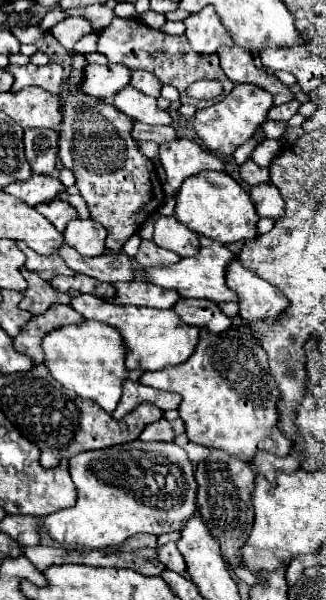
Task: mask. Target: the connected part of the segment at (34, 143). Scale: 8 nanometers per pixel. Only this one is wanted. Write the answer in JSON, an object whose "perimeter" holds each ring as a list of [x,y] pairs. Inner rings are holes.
{"perimeter":[[[26,129],[24,149],[32,173],[50,175],[56,169],[58,133],[54,129]]]}

